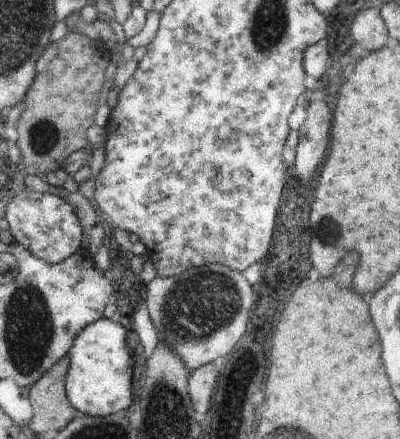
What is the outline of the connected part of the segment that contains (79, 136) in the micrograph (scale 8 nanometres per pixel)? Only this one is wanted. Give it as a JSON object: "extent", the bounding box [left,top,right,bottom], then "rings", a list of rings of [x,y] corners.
{"extent":[17,31,112,179],"rings":[[[71,31],[61,40],[47,45],[36,63],[36,77],[26,94],[26,108],[17,125],[17,146],[26,174],[44,179],[48,173],[61,169],[69,155],[87,146],[86,130],[95,123],[100,91],[111,57],[112,53],[101,39],[91,40]]]}

